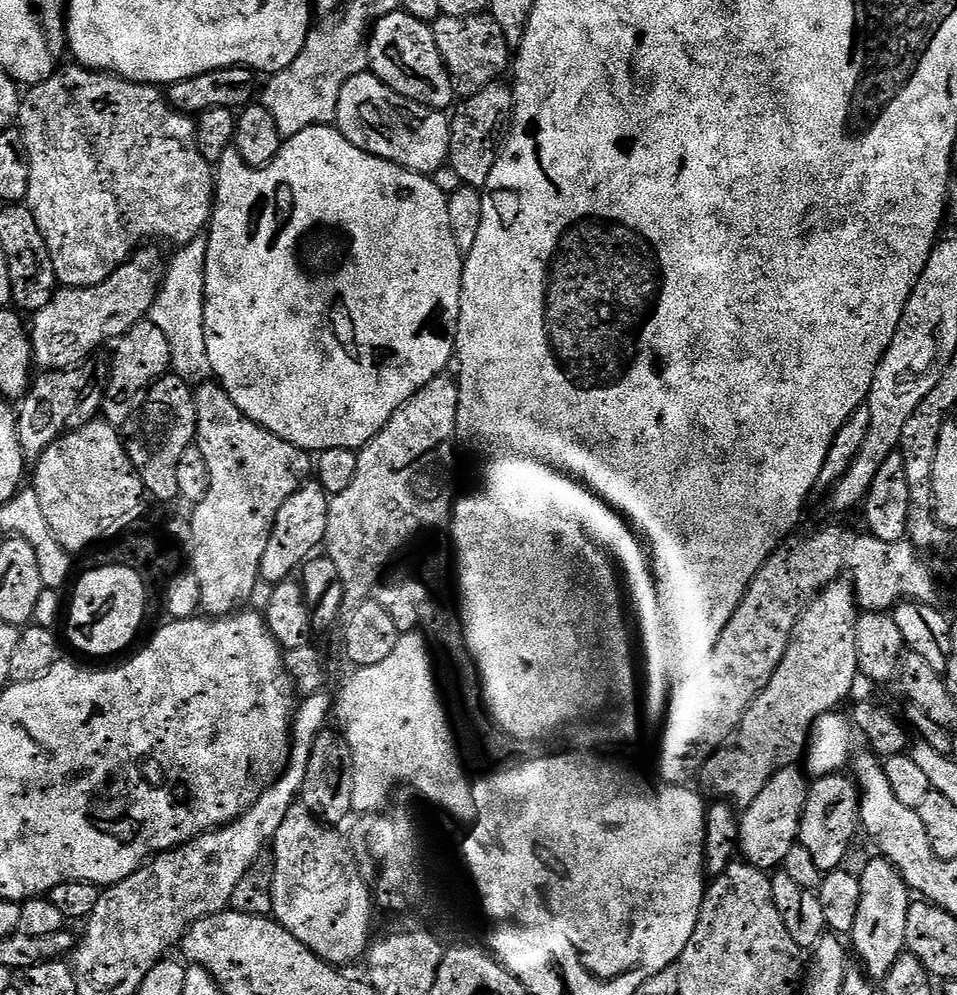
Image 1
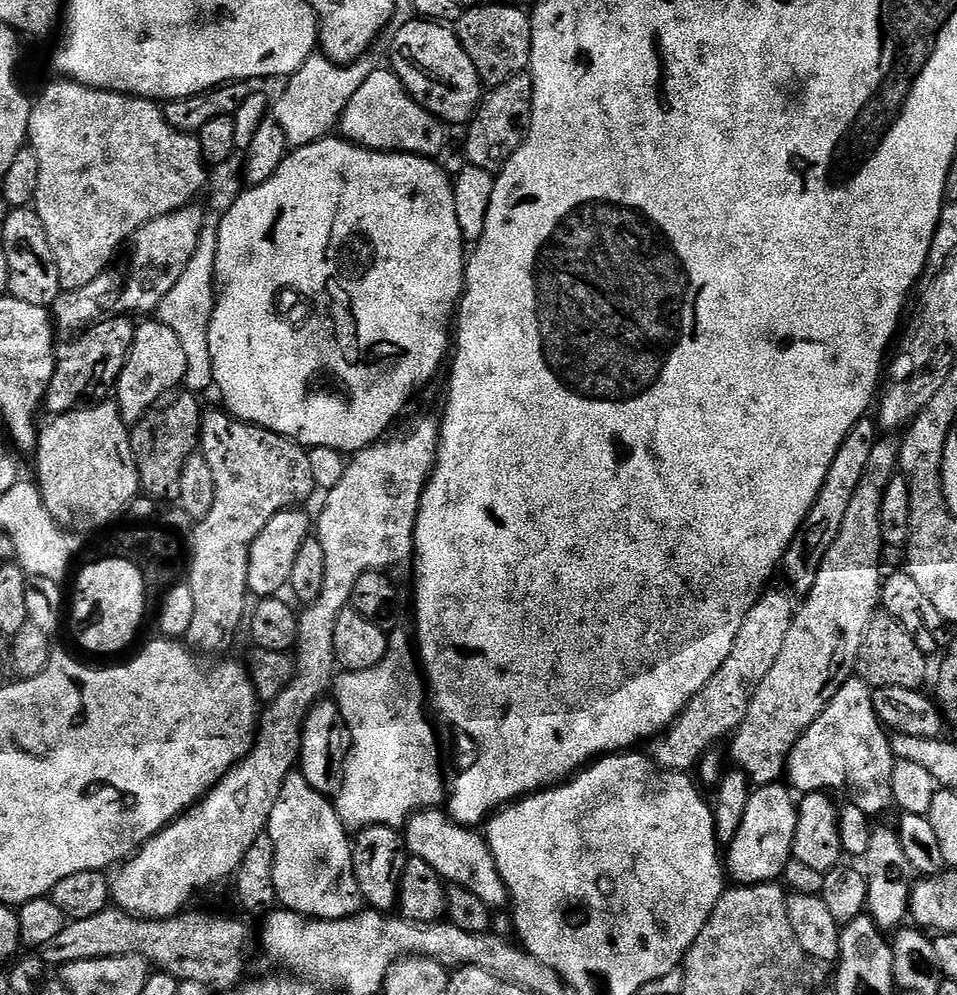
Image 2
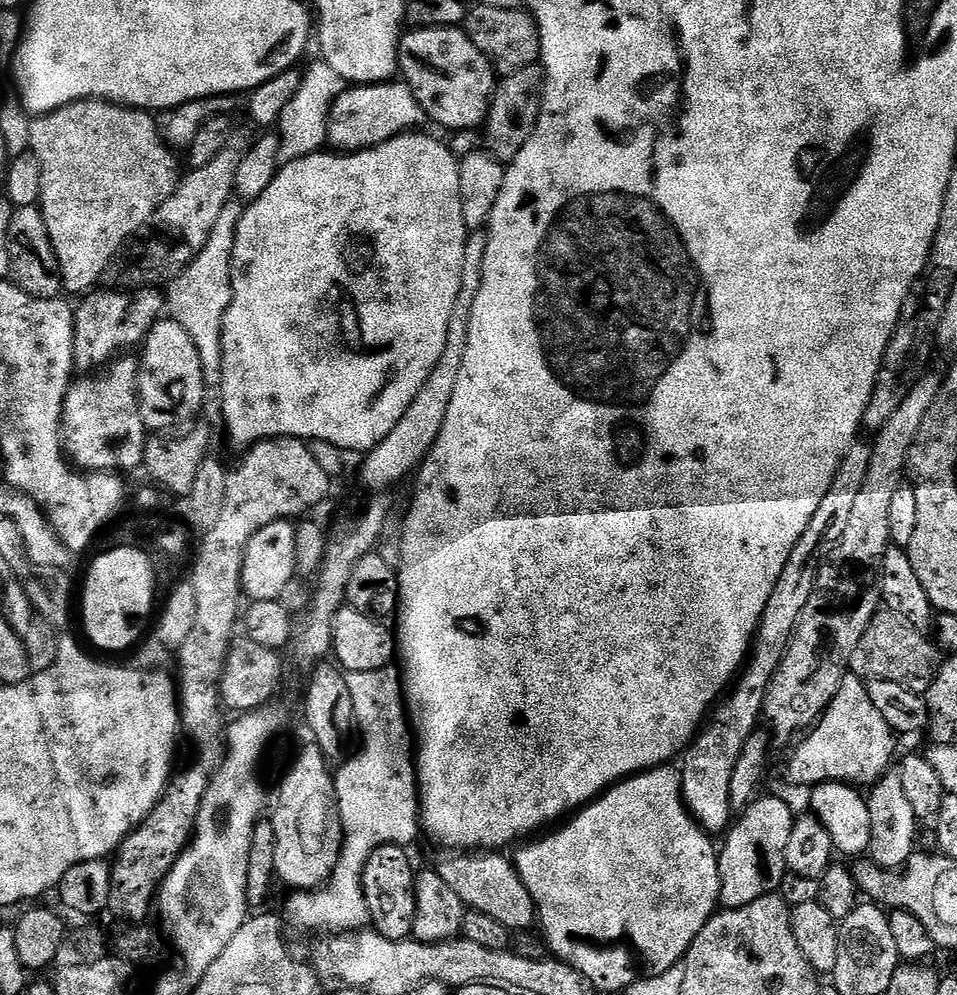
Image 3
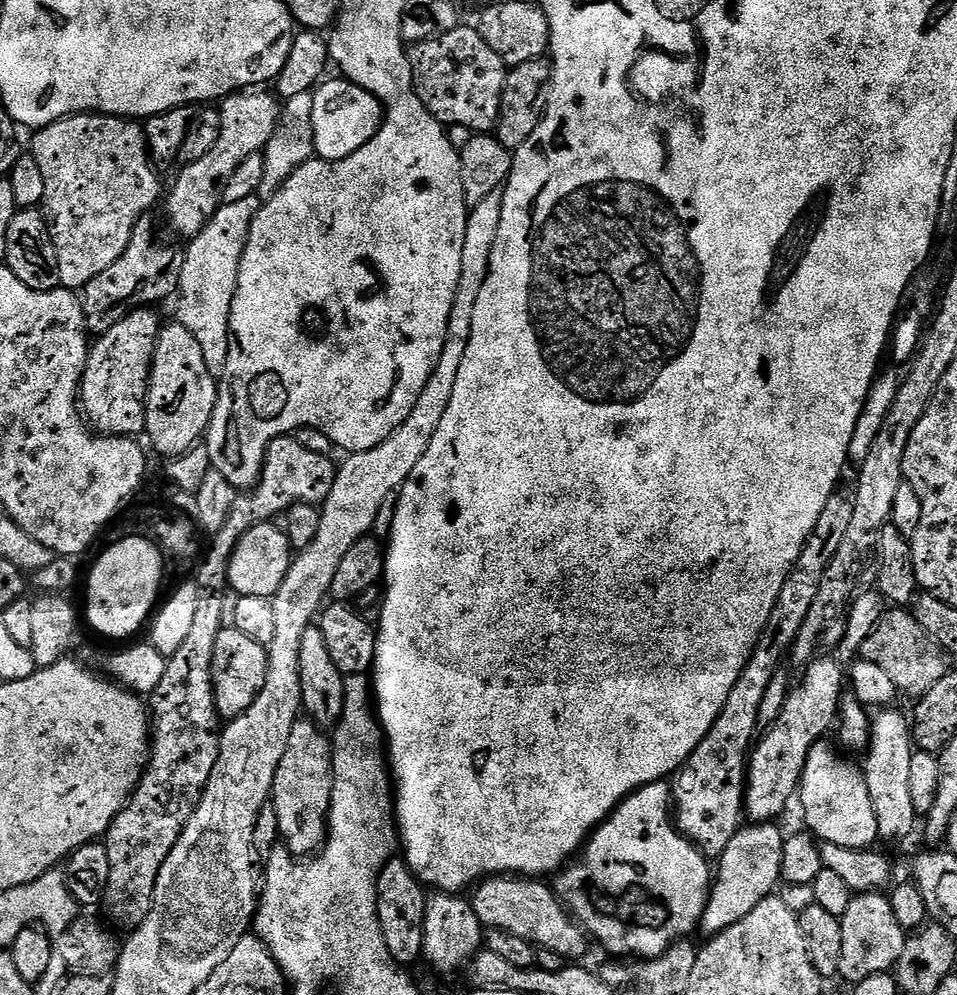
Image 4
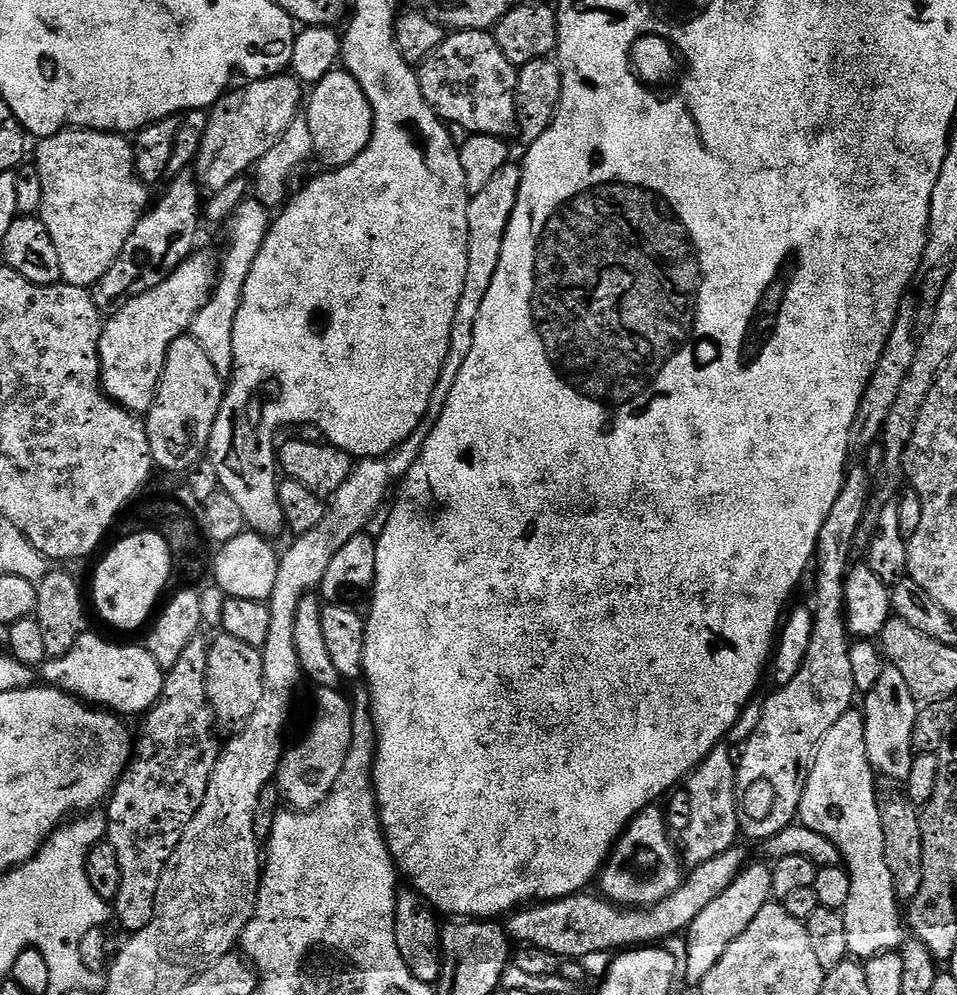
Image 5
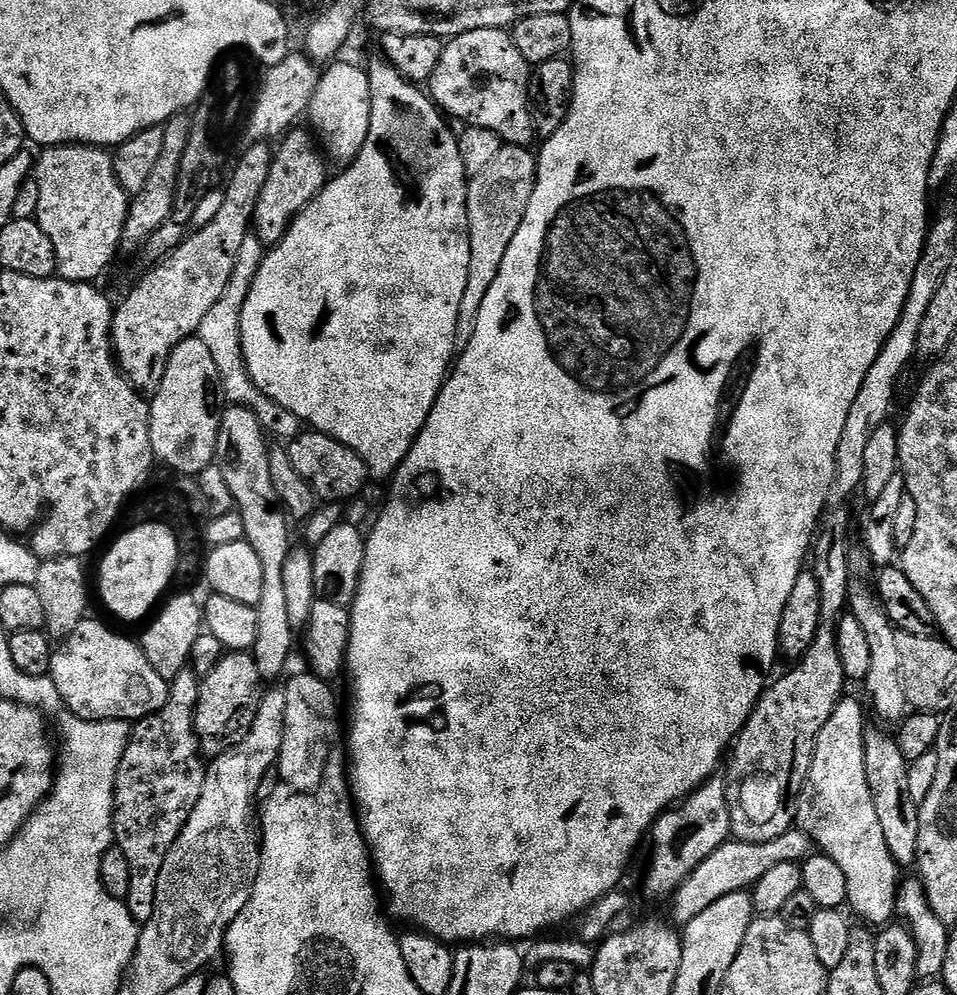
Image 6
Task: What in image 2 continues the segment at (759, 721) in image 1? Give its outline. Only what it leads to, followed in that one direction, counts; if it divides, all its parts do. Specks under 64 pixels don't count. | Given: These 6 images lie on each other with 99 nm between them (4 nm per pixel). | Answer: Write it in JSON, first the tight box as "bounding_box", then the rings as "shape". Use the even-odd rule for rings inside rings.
{"bounding_box":[731,439,900,785],"shape":[[[877,439],[870,459],[866,461],[862,482],[858,482],[858,490],[854,490],[854,498],[850,498],[850,507],[846,510],[842,530],[838,530],[838,538],[834,538],[834,546],[826,550],[826,558],[822,558],[822,566],[818,570],[818,578],[814,586],[809,590],[808,595],[803,597],[801,604],[804,605],[801,608],[799,605],[798,611],[793,615],[792,625],[786,634],[786,642],[782,642],[778,659],[775,660],[774,666],[770,666],[770,674],[762,678],[762,686],[758,686],[750,702],[750,710],[746,710],[746,718],[742,718],[740,727],[731,737],[732,760],[736,763],[733,765],[739,771],[746,773],[753,785],[775,784],[787,773],[788,759],[795,744],[826,710],[843,684],[854,676],[864,631],[880,608],[882,583],[880,555],[886,552],[886,545],[882,538],[882,498],[886,494],[886,486],[898,475],[900,445],[899,439]]]}

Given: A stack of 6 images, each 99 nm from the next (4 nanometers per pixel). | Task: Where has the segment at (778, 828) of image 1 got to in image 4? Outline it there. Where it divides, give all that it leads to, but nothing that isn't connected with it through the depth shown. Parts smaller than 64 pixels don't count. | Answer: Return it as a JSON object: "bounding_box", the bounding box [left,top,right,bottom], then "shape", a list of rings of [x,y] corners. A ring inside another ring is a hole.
{"bounding_box":[699,822,786,938],"shape":[[[752,822],[741,827],[736,836],[730,838],[730,846],[726,846],[726,850],[718,858],[720,869],[718,867],[715,869],[712,891],[708,894],[706,910],[700,919],[699,931],[705,932],[705,937],[711,938],[716,933],[734,926],[734,922],[742,922],[742,918],[746,918],[746,914],[750,914],[750,910],[754,910],[754,906],[758,906],[758,902],[762,902],[777,891],[778,885],[781,883],[782,850],[786,836],[785,833],[780,833],[775,828],[776,826],[772,822]]]}

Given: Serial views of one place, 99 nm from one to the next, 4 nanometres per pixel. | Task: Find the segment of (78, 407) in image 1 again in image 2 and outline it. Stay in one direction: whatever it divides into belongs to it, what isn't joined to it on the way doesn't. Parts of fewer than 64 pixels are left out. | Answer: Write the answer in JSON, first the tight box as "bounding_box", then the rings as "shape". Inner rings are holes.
{"bounding_box":[43,314,137,416],"shape":[[[121,314],[99,320],[79,333],[69,344],[61,343],[56,353],[54,378],[48,383],[43,407],[49,408],[52,416],[87,405],[89,402],[104,402],[113,395],[118,378],[126,366],[130,346],[134,342],[137,321],[131,315]]]}

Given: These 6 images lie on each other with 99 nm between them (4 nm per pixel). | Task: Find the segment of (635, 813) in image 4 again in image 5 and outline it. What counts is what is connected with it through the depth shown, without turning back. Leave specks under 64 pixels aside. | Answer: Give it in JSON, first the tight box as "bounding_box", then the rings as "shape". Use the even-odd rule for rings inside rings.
{"bounding_box":[598,806,682,906],"shape":[[[653,806],[639,812],[604,861],[598,884],[604,887],[603,895],[609,901],[623,902],[628,906],[651,906],[657,900],[665,900],[680,885],[682,872],[676,869],[678,856],[668,841],[665,813],[658,809]]]}

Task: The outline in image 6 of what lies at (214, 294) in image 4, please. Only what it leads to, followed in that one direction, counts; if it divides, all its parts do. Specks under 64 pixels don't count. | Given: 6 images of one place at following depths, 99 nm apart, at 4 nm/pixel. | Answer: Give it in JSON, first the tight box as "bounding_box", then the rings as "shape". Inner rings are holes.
{"bounding_box":[198,234,301,442],"shape":[[[255,234],[248,235],[246,242],[242,242],[242,250],[238,254],[234,274],[230,278],[222,298],[216,303],[214,310],[210,310],[210,314],[206,314],[206,318],[202,318],[198,338],[202,342],[206,342],[206,350],[210,350],[210,358],[214,358],[214,366],[218,366],[223,399],[229,400],[227,402],[229,405],[247,408],[249,412],[254,413],[261,428],[269,437],[277,436],[280,439],[277,441],[291,442],[297,440],[301,434],[301,420],[290,410],[278,406],[278,402],[274,402],[266,394],[262,394],[262,390],[258,390],[254,386],[254,382],[244,365],[242,352],[240,323],[242,322],[243,306],[265,255],[266,248],[265,245],[261,244],[260,237]]]}

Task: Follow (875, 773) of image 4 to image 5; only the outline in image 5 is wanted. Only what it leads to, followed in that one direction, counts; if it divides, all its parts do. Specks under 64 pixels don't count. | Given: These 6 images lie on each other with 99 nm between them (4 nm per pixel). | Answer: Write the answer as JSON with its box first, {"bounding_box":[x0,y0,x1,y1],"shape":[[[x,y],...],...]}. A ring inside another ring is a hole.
{"bounding_box":[863,666,918,781],"shape":[[[891,666],[881,667],[874,686],[863,697],[864,729],[866,730],[866,754],[877,777],[907,781],[914,759],[912,735],[918,711],[918,701],[906,686],[902,674]]]}

